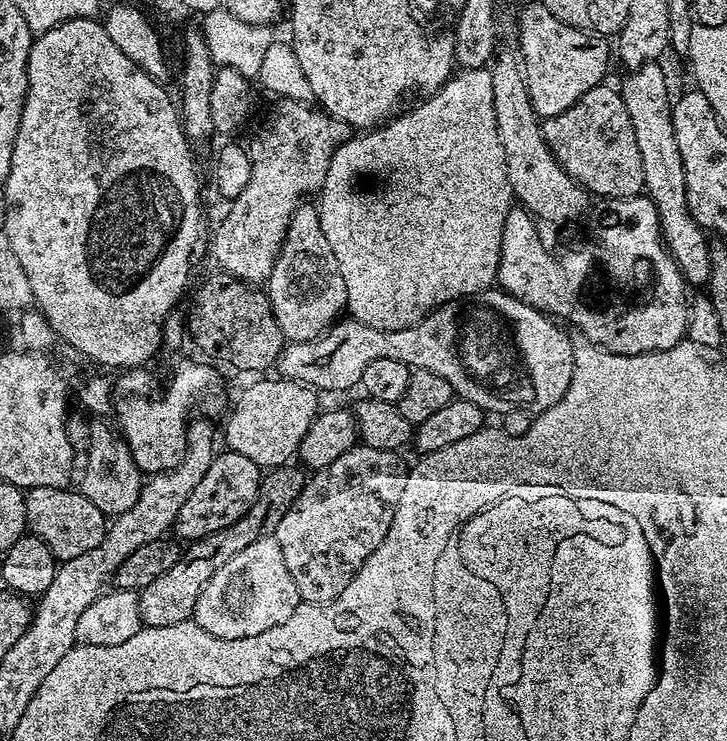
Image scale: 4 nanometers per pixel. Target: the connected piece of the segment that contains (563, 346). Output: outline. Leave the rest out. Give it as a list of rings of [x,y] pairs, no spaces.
[[[485,290],[460,300],[451,300],[435,308],[422,322],[406,326],[406,330],[374,330],[351,318],[337,319],[336,323],[318,340],[285,343],[274,365],[275,371],[283,379],[296,380],[321,393],[344,392],[356,388],[362,378],[362,370],[378,358],[394,358],[409,370],[425,368],[438,378],[450,382],[453,393],[461,400],[474,402],[474,406],[484,409],[485,413],[503,414],[523,408],[532,414],[545,412],[554,402],[566,394],[572,381],[572,342],[569,333],[564,333],[555,319],[545,316],[537,308],[521,304],[503,290]]]

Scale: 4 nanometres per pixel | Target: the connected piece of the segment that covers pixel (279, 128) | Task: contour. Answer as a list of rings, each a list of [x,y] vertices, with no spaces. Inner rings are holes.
[[[281,99],[280,104],[268,116],[268,121],[256,132],[246,147],[250,154],[250,183],[246,190],[238,194],[227,205],[228,213],[224,221],[216,228],[216,237],[212,240],[212,252],[216,255],[219,271],[228,272],[234,278],[245,280],[253,286],[267,281],[270,270],[284,245],[284,239],[290,226],[290,218],[299,210],[300,205],[309,199],[311,194],[319,193],[326,182],[330,160],[337,146],[344,143],[350,135],[347,124],[329,116],[327,112],[311,103],[303,104],[297,100]]]

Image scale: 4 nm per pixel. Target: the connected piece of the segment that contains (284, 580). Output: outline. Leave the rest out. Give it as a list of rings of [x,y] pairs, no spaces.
[[[269,534],[259,536],[250,546],[238,550],[234,558],[223,564],[214,578],[202,586],[192,620],[214,638],[254,638],[262,634],[262,630],[286,622],[301,603],[298,586],[294,586],[294,578],[290,578],[290,570],[286,570],[282,546],[278,546],[275,535]]]

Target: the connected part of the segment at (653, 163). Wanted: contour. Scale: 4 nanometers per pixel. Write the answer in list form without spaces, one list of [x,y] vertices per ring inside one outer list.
[[[659,63],[644,64],[641,68],[633,68],[627,73],[624,85],[619,85],[618,91],[622,102],[626,102],[626,114],[630,114],[630,126],[634,126],[634,138],[638,141],[638,150],[642,153],[642,178],[644,179],[644,192],[656,203],[658,218],[660,219],[660,235],[674,262],[680,268],[685,281],[689,285],[707,285],[708,275],[711,272],[711,258],[709,256],[710,240],[707,240],[705,229],[692,217],[688,209],[688,172],[684,169],[682,154],[678,146],[678,138],[674,134],[672,121],[672,100],[668,96],[668,80],[660,69]]]

